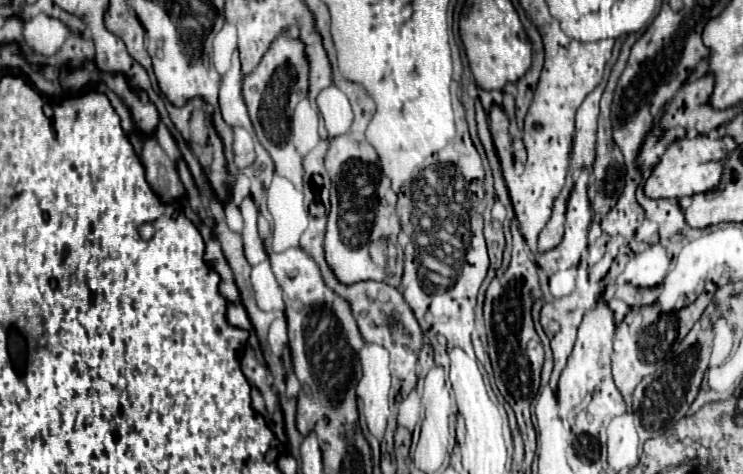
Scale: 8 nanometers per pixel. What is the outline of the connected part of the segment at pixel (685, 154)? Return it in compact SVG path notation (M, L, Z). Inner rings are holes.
M702 135L676 139L662 155L652 175L648 177L644 185L644 195L650 199L678 199L684 195L710 191L720 181L724 159L726 159L726 149L724 149L724 143L718 139L708 139Z

